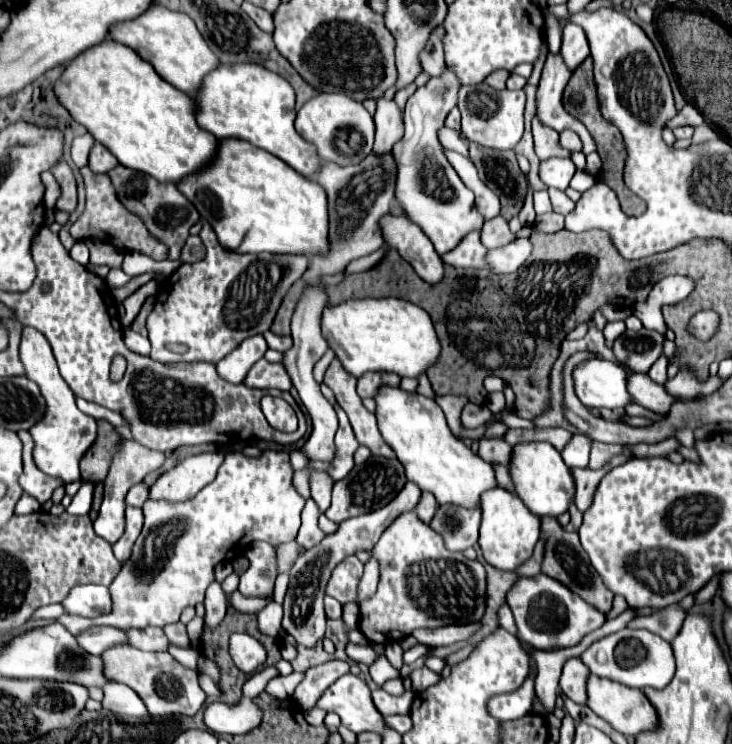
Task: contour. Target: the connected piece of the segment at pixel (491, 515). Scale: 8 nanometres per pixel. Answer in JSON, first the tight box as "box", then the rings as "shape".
{"box":[479,487,541,571],"shape":[[[493,487],[491,491],[485,491],[481,495],[481,511],[483,519],[481,519],[479,545],[485,561],[497,569],[515,571],[525,559],[529,559],[535,543],[539,541],[541,535],[539,517],[533,515],[515,493],[501,487]]]}

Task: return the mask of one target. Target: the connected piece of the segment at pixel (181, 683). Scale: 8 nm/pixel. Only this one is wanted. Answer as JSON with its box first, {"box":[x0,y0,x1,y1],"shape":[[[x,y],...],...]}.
{"box":[101,645,205,715],"shape":[[[115,645],[109,651],[103,651],[101,659],[105,679],[131,687],[143,699],[149,715],[195,715],[205,703],[205,693],[197,681],[197,671],[183,667],[167,651],[145,653],[129,645]]]}

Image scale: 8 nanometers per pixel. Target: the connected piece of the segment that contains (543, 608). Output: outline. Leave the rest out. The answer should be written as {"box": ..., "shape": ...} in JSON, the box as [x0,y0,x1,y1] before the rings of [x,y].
{"box":[507,573,605,649],"shape":[[[545,573],[535,577],[521,577],[507,593],[507,603],[513,611],[517,625],[517,639],[531,643],[537,649],[549,647],[573,647],[587,633],[599,629],[605,623],[605,615],[569,591],[561,581],[551,579]]]}

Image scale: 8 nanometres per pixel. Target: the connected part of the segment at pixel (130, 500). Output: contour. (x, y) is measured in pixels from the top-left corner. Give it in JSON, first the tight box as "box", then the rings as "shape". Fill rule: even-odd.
{"box":[127,481,149,507],"shape":[[[145,481],[133,485],[127,493],[127,505],[135,505],[135,507],[143,507],[143,503],[149,497],[149,485]]]}

